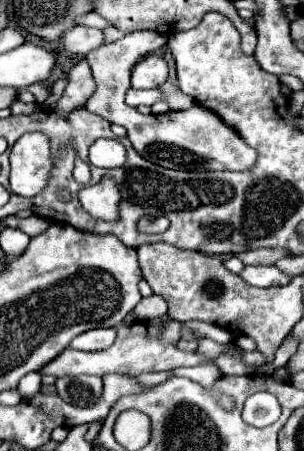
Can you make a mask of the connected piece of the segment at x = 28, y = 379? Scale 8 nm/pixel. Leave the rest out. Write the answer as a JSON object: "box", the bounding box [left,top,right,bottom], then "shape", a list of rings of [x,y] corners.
{"box":[17,373,41,397],"shape":[[[27,373],[21,381],[17,391],[21,393],[21,397],[31,397],[41,389],[41,375],[39,373]]]}

